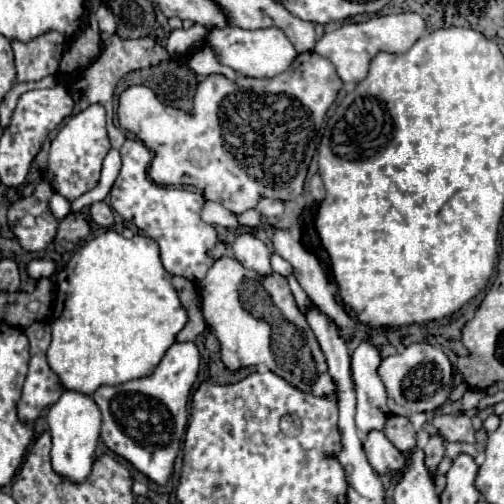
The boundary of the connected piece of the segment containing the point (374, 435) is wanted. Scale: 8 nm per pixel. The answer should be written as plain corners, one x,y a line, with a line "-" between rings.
370,432
364,440
364,452
370,460
370,466
378,474
390,474
398,472
406,466
406,456
400,452
384,432

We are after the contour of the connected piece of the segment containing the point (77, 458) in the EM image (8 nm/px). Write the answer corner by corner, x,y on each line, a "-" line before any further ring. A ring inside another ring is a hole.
64,390
60,400
50,406
46,420
52,434
52,468
60,478
66,478
72,484
82,484
90,476
100,438
100,418
102,416
94,400
80,392

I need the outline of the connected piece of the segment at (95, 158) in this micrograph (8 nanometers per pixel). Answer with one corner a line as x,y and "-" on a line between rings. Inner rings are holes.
92,104
80,114
72,116
62,130
58,130
58,136
52,140
50,146
50,158
48,158
48,178
52,184
52,190
62,194
68,200
76,200
84,192
96,188
102,160
110,150
110,140
106,134
106,112
100,104

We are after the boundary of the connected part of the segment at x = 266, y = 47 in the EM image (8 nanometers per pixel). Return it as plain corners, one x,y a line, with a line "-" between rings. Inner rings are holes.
228,26
222,30
208,32
208,40
214,52
218,52
218,62
234,68
242,76
252,78
272,78
284,72
292,60
298,56
292,42
286,34
278,28
264,28
264,30
242,30
236,26

